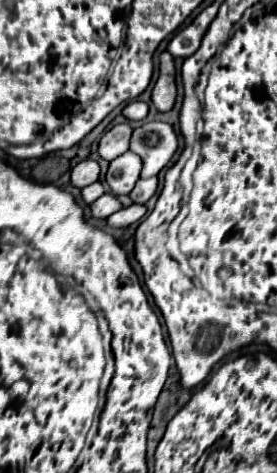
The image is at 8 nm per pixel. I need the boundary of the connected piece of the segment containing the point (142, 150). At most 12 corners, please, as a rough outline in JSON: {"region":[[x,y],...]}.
{"region":[[167,122],[135,128],[131,152],[141,178],[157,176],[179,148]]}

